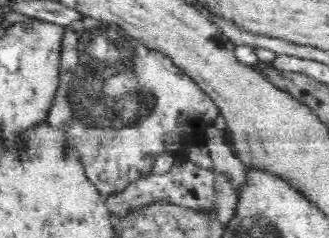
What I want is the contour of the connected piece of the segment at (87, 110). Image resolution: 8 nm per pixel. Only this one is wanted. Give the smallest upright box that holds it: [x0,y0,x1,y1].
[47,16,221,196]

